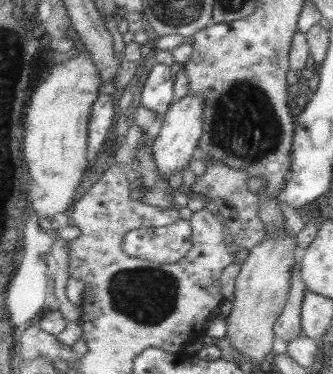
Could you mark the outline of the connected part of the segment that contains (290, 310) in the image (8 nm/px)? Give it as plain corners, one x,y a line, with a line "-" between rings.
299,263
294,264
294,268
292,268
290,283
287,303
273,327
274,335
281,337
287,343
296,336
302,336
303,333
301,328
301,303
307,287
302,280

